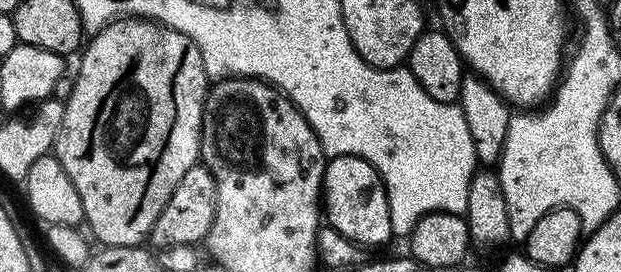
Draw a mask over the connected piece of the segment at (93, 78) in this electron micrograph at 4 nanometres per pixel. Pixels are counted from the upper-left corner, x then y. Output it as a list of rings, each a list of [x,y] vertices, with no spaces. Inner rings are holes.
[[[120,18],[104,24],[94,33],[95,36],[86,41],[79,60],[79,73],[75,76],[75,85],[71,93],[65,96],[63,110],[63,125],[59,127],[59,136],[55,139],[53,155],[59,159],[61,166],[65,166],[65,174],[69,174],[69,182],[77,186],[77,194],[81,194],[81,206],[86,227],[91,227],[90,235],[100,241],[100,245],[109,247],[133,247],[142,245],[148,239],[153,230],[153,222],[157,222],[157,214],[165,210],[165,202],[169,202],[169,194],[177,190],[177,182],[181,182],[185,170],[192,168],[199,160],[199,135],[203,125],[203,99],[207,96],[209,77],[201,50],[185,34],[181,34],[172,28],[165,28],[156,24],[154,20],[142,18]]]

